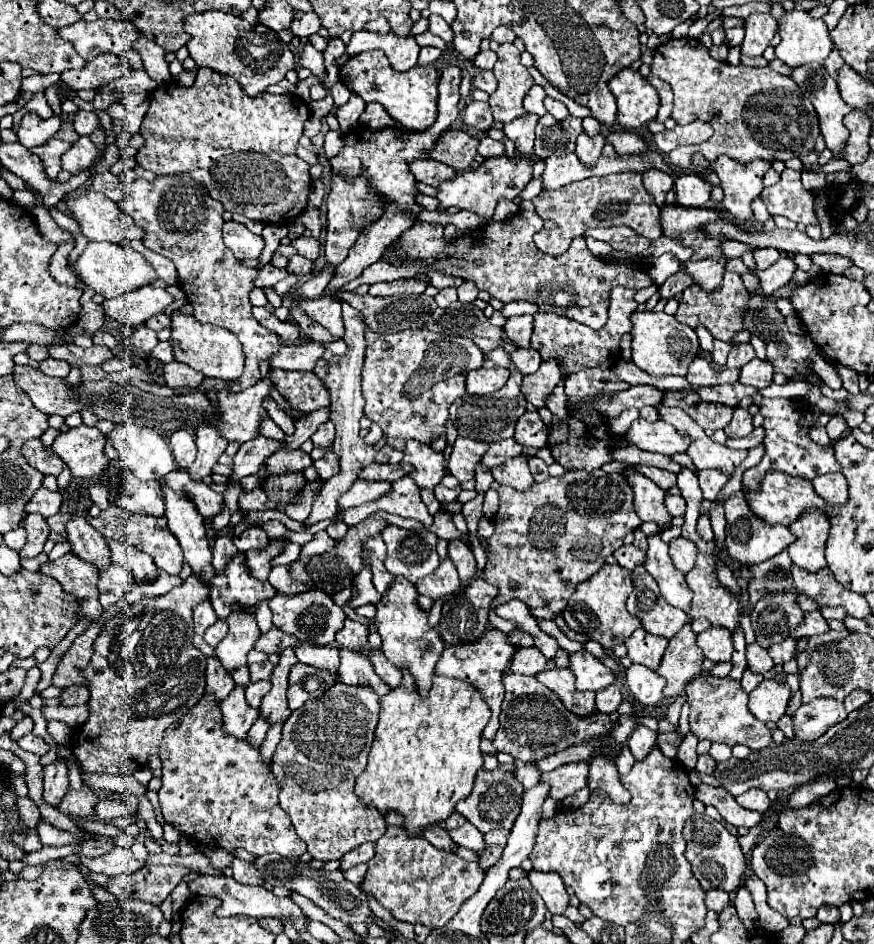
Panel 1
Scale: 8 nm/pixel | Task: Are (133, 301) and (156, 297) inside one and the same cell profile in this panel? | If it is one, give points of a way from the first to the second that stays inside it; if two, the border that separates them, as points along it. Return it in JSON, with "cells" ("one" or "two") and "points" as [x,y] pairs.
{"cells":"one","points":[[145,297]]}

